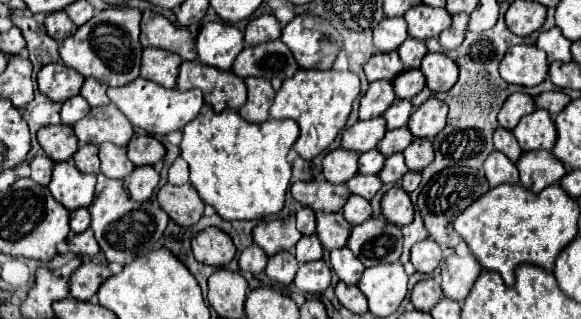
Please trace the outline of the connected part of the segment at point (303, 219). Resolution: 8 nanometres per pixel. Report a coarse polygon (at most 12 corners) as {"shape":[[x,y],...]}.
{"shape":[[310,207],[296,213],[298,231],[316,233],[316,217]]}

